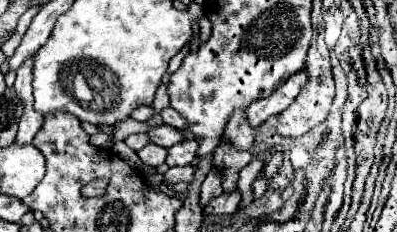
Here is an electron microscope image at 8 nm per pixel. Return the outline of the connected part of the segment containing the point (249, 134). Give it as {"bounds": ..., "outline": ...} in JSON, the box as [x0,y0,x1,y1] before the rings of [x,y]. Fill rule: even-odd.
{"bounds":[223,111,255,149],"outline":[[[245,111],[233,113],[225,131],[223,131],[223,139],[231,145],[235,145],[237,149],[251,149],[253,141],[255,141],[255,129],[251,129],[247,125],[245,119]]]}

